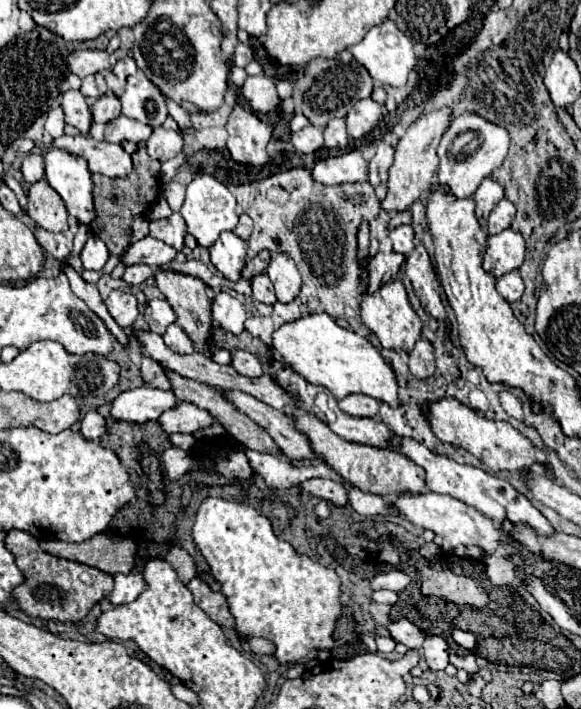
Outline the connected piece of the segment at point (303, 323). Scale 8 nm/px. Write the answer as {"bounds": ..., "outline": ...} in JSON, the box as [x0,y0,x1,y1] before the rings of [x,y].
{"bounds":[274,313,398,407],"outline":[[[326,313],[308,315],[304,319],[286,323],[274,331],[274,351],[282,355],[290,367],[312,385],[326,387],[338,401],[352,393],[364,393],[390,407],[398,407],[398,377],[394,367],[380,355],[380,351],[350,329],[342,329]]]}

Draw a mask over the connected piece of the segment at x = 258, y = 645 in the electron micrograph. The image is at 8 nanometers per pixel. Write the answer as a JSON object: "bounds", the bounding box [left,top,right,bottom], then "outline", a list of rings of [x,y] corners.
{"bounds":[248,639,274,655],"outline":[[[250,639],[248,643],[250,643],[252,653],[256,653],[256,655],[272,655],[272,651],[274,651],[272,641],[268,641],[268,639]]]}

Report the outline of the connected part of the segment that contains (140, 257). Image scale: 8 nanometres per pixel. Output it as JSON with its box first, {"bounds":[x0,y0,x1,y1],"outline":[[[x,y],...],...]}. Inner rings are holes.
{"bounds":[122,237,178,267],"outline":[[[144,237],[142,241],[130,245],[122,261],[126,265],[146,263],[150,267],[164,267],[176,259],[176,253],[178,251],[174,247],[168,247],[166,243],[160,243],[158,239],[152,239],[152,237]]]}

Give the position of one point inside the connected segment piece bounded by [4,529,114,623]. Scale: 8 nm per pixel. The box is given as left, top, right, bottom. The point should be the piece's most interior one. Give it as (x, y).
(52, 589)

